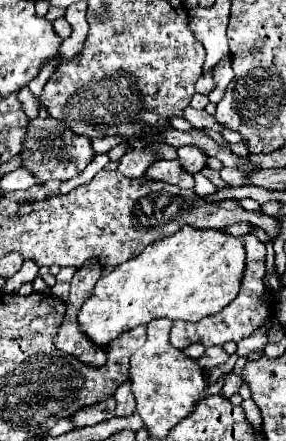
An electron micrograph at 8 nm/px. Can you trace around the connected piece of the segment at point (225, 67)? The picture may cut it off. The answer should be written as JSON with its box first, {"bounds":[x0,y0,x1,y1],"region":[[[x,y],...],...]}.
{"bounds":[209,59,233,103],"region":[[[221,59],[221,61],[217,63],[217,67],[213,69],[213,77],[215,77],[217,87],[215,87],[213,93],[209,93],[209,101],[211,101],[211,103],[219,103],[221,97],[225,95],[225,89],[227,89],[227,85],[229,85],[229,81],[233,79],[231,63],[225,63],[225,59]]]}

